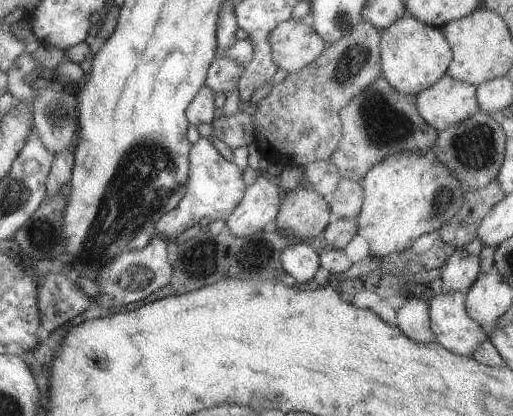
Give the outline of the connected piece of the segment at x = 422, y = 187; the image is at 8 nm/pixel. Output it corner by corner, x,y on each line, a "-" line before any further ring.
404,151
386,157
362,177
362,182
342,178
332,193
331,222
355,218
357,233
370,245
371,255
409,254
412,241
436,232
460,209
464,189
432,151

